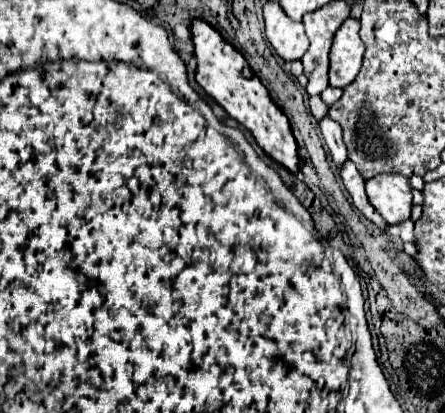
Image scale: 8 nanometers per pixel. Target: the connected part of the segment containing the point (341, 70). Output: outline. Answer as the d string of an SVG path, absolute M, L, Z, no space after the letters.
M348 18L336 32L330 50L330 86L344 88L360 72L364 58L364 42L360 38L360 22Z

